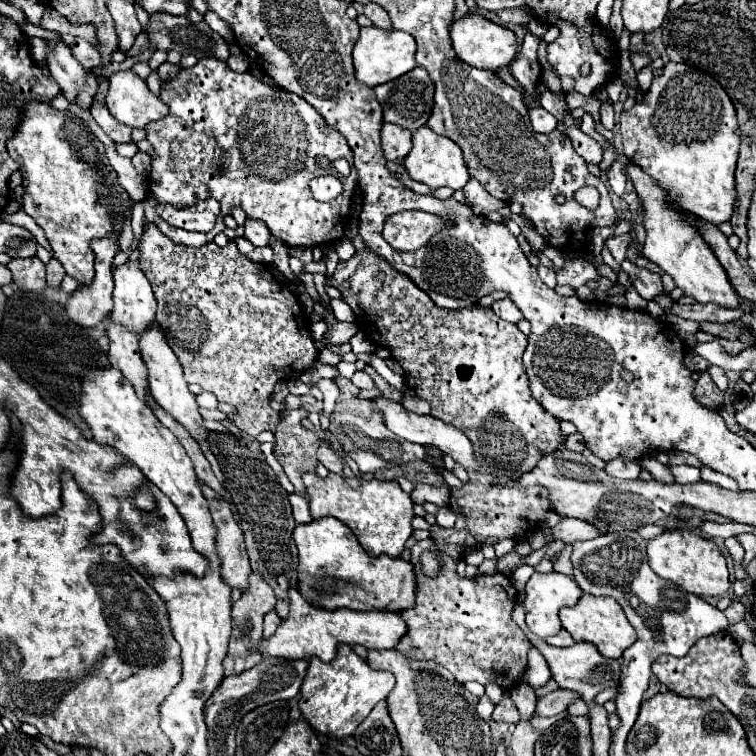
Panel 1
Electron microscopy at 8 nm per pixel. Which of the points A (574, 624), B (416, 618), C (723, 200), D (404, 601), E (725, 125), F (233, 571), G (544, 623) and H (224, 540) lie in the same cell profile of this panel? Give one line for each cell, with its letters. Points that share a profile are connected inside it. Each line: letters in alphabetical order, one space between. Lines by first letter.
A
B
C E
D
F H
G

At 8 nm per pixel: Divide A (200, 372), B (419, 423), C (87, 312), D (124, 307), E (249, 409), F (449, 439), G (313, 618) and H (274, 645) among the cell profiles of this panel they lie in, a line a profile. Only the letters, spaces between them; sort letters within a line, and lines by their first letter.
A E
B F
C
D
G H

